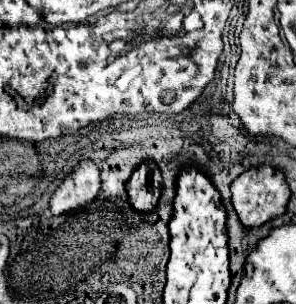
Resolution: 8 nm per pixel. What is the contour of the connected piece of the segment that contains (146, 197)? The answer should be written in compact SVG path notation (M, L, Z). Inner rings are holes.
M145 162L127 182L129 204L139 212L151 212L159 200L157 190L161 190L161 172L153 162Z

